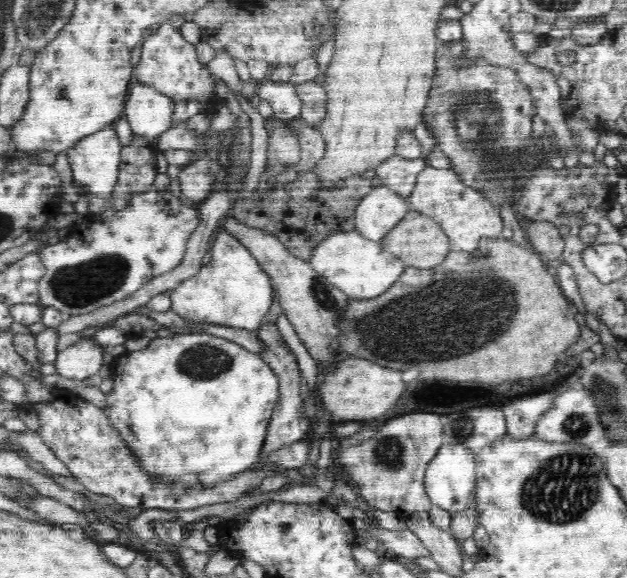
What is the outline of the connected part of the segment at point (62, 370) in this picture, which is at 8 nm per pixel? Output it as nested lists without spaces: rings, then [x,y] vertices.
[[[90,333],[84,339],[60,351],[56,357],[57,373],[67,378],[83,380],[100,371],[104,363],[104,347],[90,340]]]

